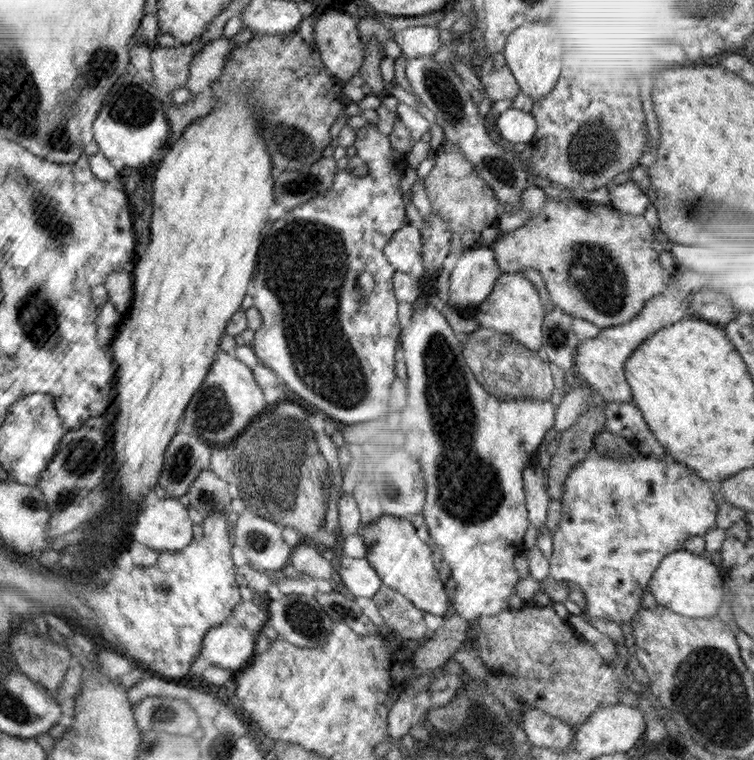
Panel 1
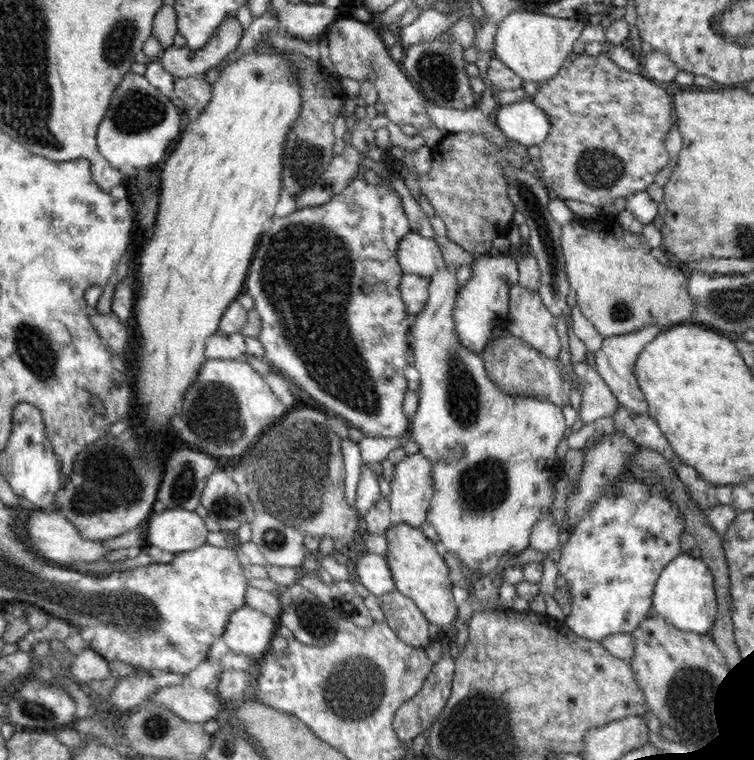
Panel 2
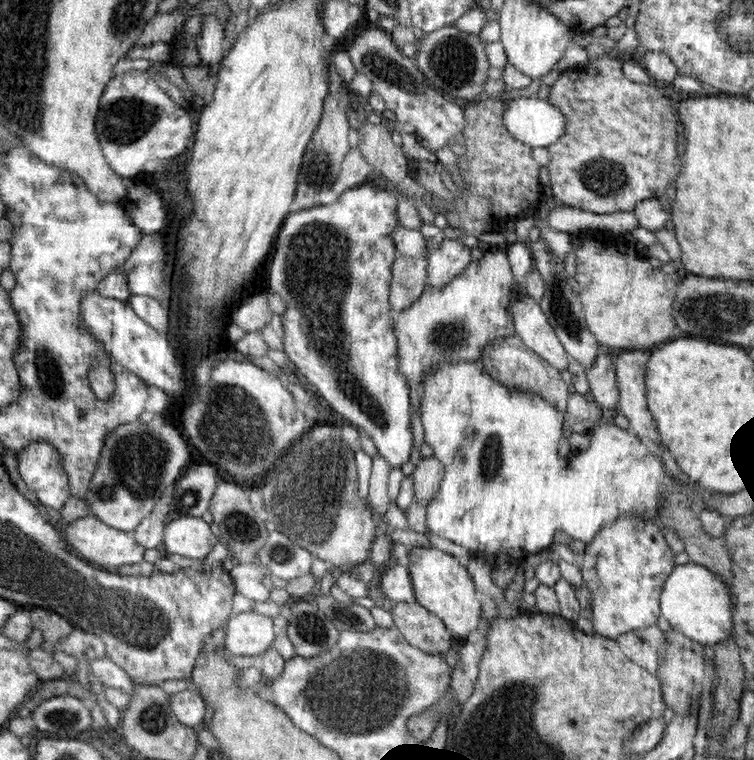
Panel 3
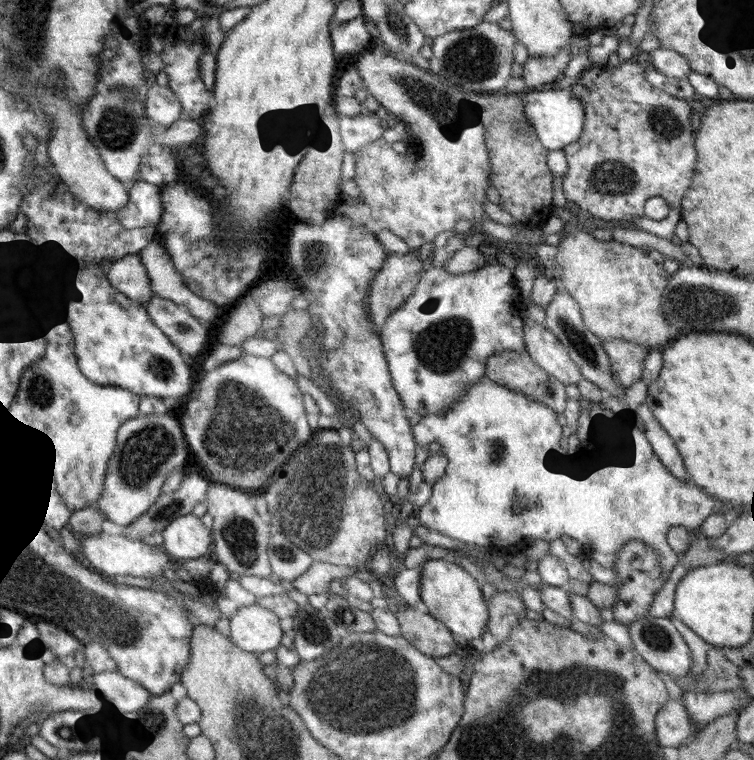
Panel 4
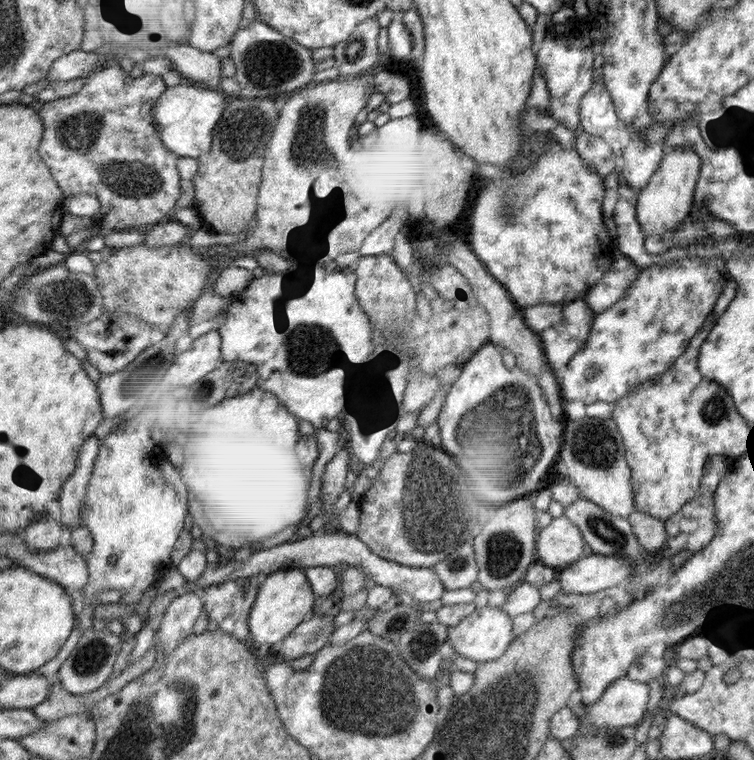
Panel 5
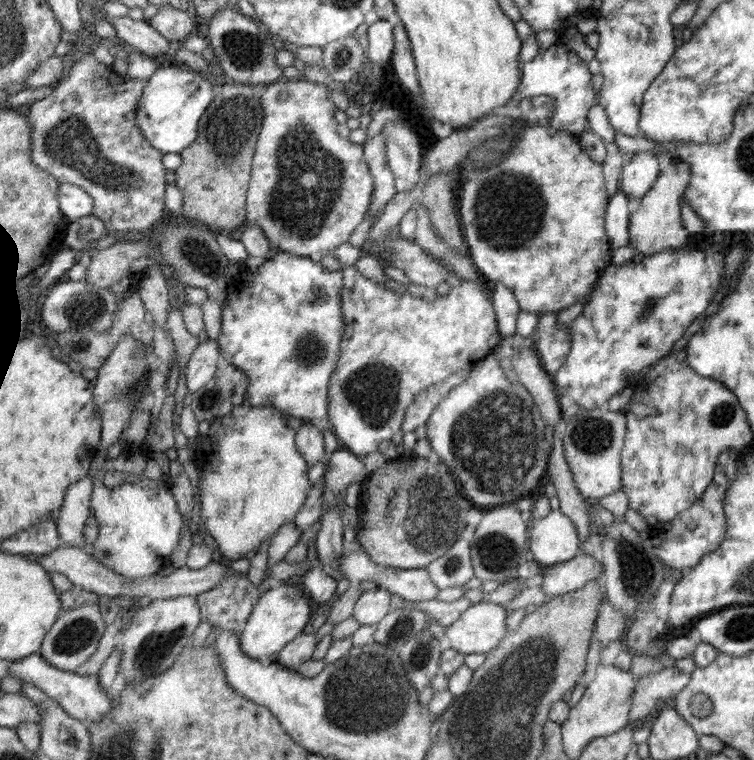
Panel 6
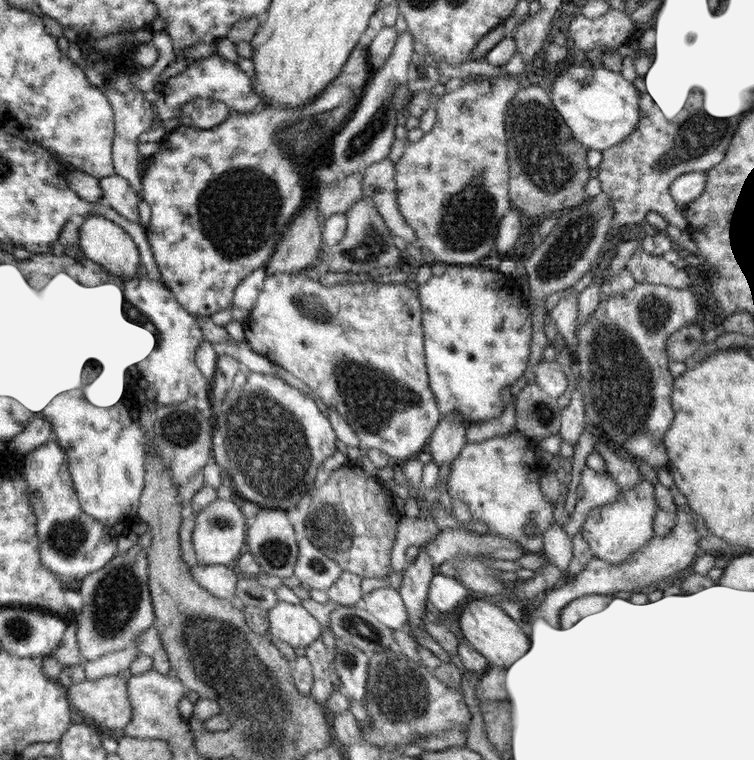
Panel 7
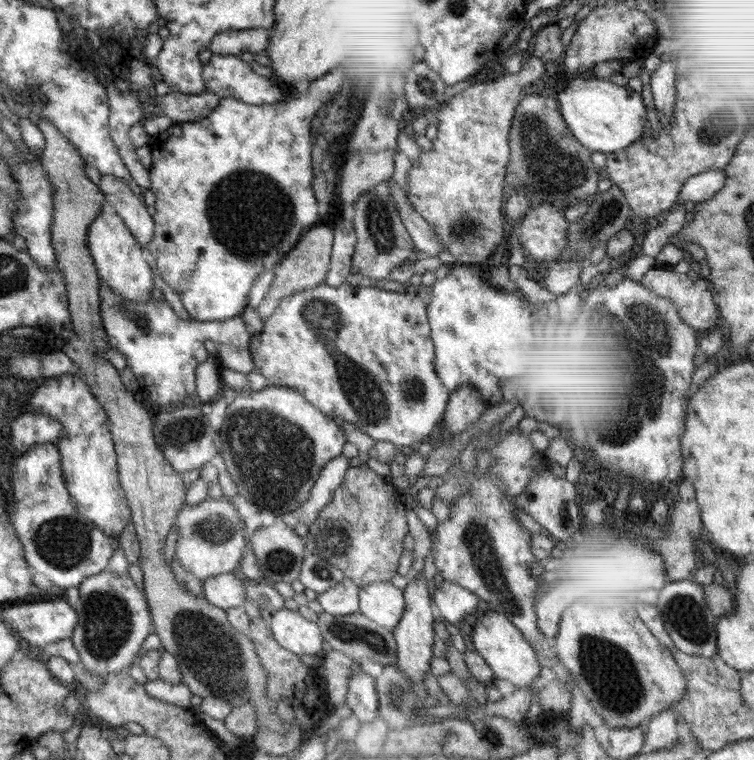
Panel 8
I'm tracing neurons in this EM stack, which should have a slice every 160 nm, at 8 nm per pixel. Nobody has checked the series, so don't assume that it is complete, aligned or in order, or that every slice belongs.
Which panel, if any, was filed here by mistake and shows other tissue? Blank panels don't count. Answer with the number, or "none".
none

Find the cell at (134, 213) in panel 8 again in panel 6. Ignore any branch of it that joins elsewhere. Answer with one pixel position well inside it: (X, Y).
(636, 177)

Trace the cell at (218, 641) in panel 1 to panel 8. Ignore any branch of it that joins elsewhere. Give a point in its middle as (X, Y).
(291, 630)

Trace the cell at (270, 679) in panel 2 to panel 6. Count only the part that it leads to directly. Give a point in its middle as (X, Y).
(361, 711)

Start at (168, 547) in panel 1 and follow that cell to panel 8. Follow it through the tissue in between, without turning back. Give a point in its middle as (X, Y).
(211, 540)

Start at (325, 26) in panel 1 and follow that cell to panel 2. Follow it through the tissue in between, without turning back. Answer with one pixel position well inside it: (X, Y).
(356, 51)

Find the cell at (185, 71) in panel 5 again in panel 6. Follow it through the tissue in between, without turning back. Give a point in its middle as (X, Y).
(139, 34)

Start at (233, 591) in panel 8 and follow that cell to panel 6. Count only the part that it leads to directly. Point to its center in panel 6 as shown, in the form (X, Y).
(558, 580)

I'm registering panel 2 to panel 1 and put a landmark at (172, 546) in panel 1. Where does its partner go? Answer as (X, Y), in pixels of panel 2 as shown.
(180, 545)

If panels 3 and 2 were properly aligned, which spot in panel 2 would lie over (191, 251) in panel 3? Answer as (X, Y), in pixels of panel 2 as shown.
(181, 253)

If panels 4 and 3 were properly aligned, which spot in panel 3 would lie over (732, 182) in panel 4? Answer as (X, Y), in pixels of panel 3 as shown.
(732, 190)

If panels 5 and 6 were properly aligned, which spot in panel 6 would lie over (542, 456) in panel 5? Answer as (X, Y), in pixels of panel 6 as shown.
(542, 453)

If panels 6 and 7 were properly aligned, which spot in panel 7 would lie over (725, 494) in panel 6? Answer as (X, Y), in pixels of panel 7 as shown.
(46, 490)

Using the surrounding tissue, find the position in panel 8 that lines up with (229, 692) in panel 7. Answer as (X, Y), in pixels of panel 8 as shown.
(225, 698)

